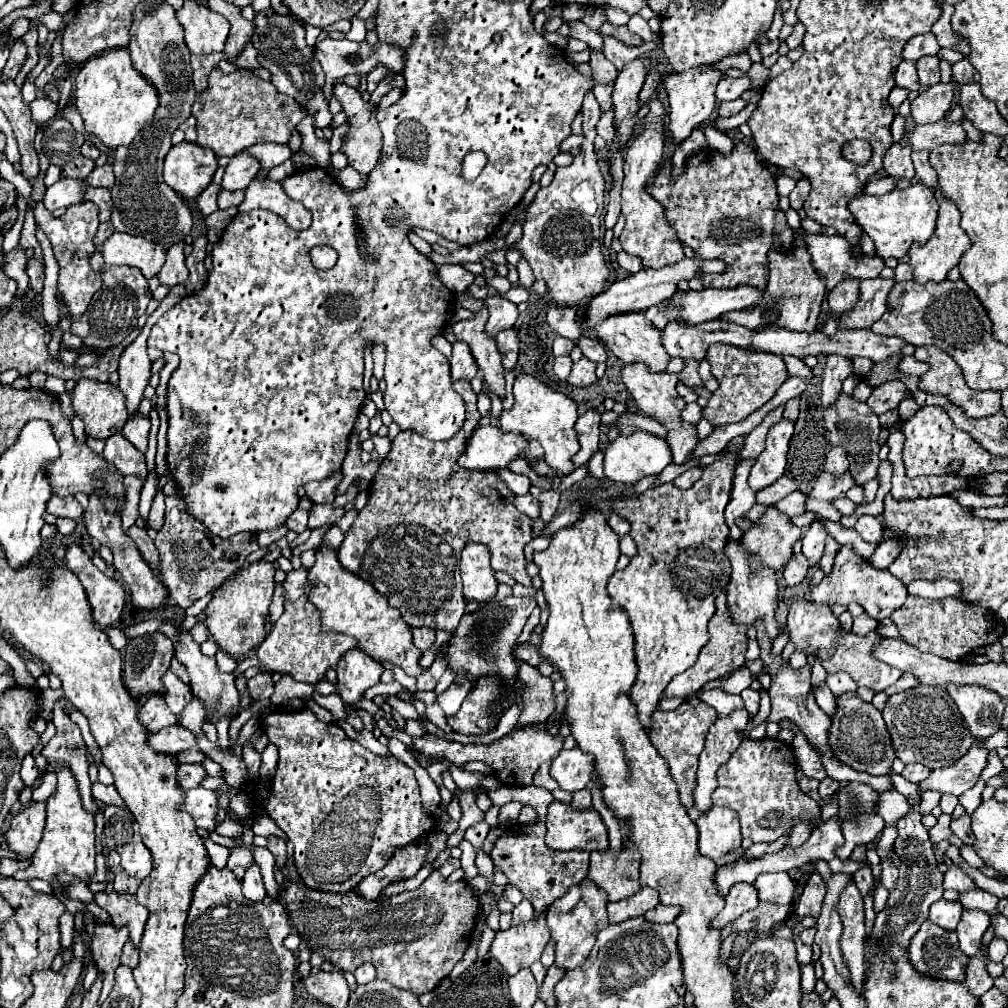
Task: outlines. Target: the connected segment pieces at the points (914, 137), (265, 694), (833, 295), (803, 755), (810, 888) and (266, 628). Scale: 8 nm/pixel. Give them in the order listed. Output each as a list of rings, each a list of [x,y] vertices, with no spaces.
[[[940,120],[936,124],[926,124],[926,126],[914,126],[912,130],[904,132],[904,138],[912,144],[912,150],[932,150],[940,144],[960,144],[966,140],[966,134],[960,126],[960,122],[946,122]]]
[[[256,674],[254,678],[248,680],[248,690],[250,696],[254,700],[262,700],[262,698],[270,698],[274,694],[274,680],[270,674]]]
[[[846,278],[846,280],[840,280],[830,290],[830,294],[828,294],[828,306],[830,306],[830,310],[838,318],[844,316],[846,312],[850,312],[858,304],[858,300],[860,300],[858,286],[860,286],[858,278]]]
[[[782,720],[780,728],[790,728],[794,732],[794,742],[792,748],[796,752],[796,760],[800,770],[808,776],[808,778],[816,778],[816,780],[824,780],[826,778],[826,770],[822,766],[822,758],[820,754],[808,744],[804,732],[800,732],[800,728],[792,722],[792,720]]]
[[[814,872],[808,878],[808,882],[806,882],[806,886],[804,886],[804,890],[802,890],[800,898],[798,898],[796,914],[800,918],[804,918],[804,916],[814,916],[816,918],[820,914],[820,908],[822,908],[822,902],[824,902],[824,894],[826,894],[826,888],[822,884],[822,878],[820,878],[818,872]]]
[[[260,560],[240,570],[238,576],[228,578],[222,588],[216,590],[212,602],[208,604],[206,626],[210,636],[216,640],[220,650],[232,658],[242,658],[254,650],[272,630],[270,622],[270,602],[274,594],[274,568],[270,562]]]

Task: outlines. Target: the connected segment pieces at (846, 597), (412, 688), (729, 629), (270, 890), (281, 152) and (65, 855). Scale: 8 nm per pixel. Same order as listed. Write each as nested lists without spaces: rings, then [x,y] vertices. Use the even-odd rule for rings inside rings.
[[[842,546],[840,552],[836,554],[832,572],[826,574],[820,584],[816,584],[814,588],[810,588],[806,600],[812,604],[844,604],[848,606],[850,602],[858,602],[868,616],[872,616],[874,620],[884,620],[888,616],[892,616],[894,610],[898,610],[904,602],[906,602],[906,586],[896,580],[896,576],[892,576],[888,570],[878,570],[872,568],[862,556],[854,554],[852,546]]]
[[[384,664],[384,668],[392,670],[395,680],[405,687],[410,695],[414,696],[417,691],[416,679],[414,677],[408,676],[401,668],[394,666],[394,664]]]
[[[724,592],[716,598],[716,614],[708,622],[708,632],[710,632],[710,640],[700,650],[700,656],[698,656],[696,664],[692,668],[688,668],[686,672],[682,672],[680,676],[674,676],[670,680],[670,684],[666,686],[666,690],[664,690],[664,696],[668,696],[668,698],[688,698],[698,688],[702,688],[708,680],[720,678],[724,674],[730,674],[732,670],[740,668],[746,662],[744,660],[744,652],[746,652],[746,628],[740,628],[740,626],[732,624],[730,616],[728,616],[728,606],[726,606],[726,594]]]
[[[254,845],[252,853],[255,862],[260,866],[267,895],[274,898],[274,900],[279,901],[280,890],[274,877],[275,859],[272,853],[265,847],[258,847]]]
[[[256,144],[256,146],[250,146],[244,150],[244,154],[250,154],[252,158],[260,158],[260,168],[262,170],[270,170],[282,162],[286,162],[292,152],[286,144]]]
[[[60,768],[56,770],[56,776],[58,776],[58,786],[56,786],[56,792],[46,802],[46,814],[48,814],[46,828],[38,844],[38,850],[32,856],[32,866],[26,870],[18,870],[14,877],[20,880],[42,878],[48,882],[52,882],[52,878],[58,878],[64,890],[74,876],[88,882],[88,876],[96,872],[96,866],[94,866],[94,856],[96,856],[94,826],[96,824],[94,824],[94,814],[82,808],[82,798],[80,798],[74,772],[70,768]]]

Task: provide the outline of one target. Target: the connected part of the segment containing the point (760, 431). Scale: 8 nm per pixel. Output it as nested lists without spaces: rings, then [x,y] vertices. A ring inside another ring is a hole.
[[[784,406],[772,410],[770,414],[766,414],[766,418],[762,420],[762,423],[748,434],[740,452],[741,459],[756,459],[763,452],[767,433],[776,422],[780,422],[782,412],[784,412]]]

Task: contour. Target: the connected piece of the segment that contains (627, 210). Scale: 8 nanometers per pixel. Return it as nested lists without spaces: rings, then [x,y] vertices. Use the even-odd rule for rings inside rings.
[[[654,98],[650,100],[650,112],[644,118],[640,134],[626,146],[624,156],[624,184],[622,184],[622,214],[626,216],[626,226],[620,234],[622,248],[628,254],[640,256],[642,266],[646,268],[662,268],[672,266],[684,258],[682,244],[676,240],[676,234],[664,220],[662,206],[646,192],[648,184],[654,180],[664,152],[664,118],[666,106]]]

